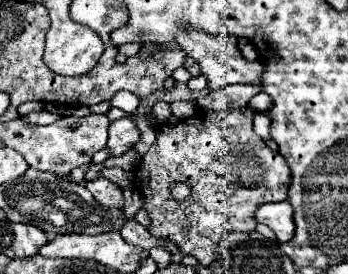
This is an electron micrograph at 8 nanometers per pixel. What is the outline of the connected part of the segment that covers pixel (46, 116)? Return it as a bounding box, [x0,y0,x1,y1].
[24,112,60,124]

